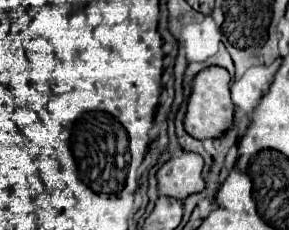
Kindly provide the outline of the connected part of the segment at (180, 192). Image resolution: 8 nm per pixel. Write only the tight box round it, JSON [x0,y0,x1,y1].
[158,151,206,201]

